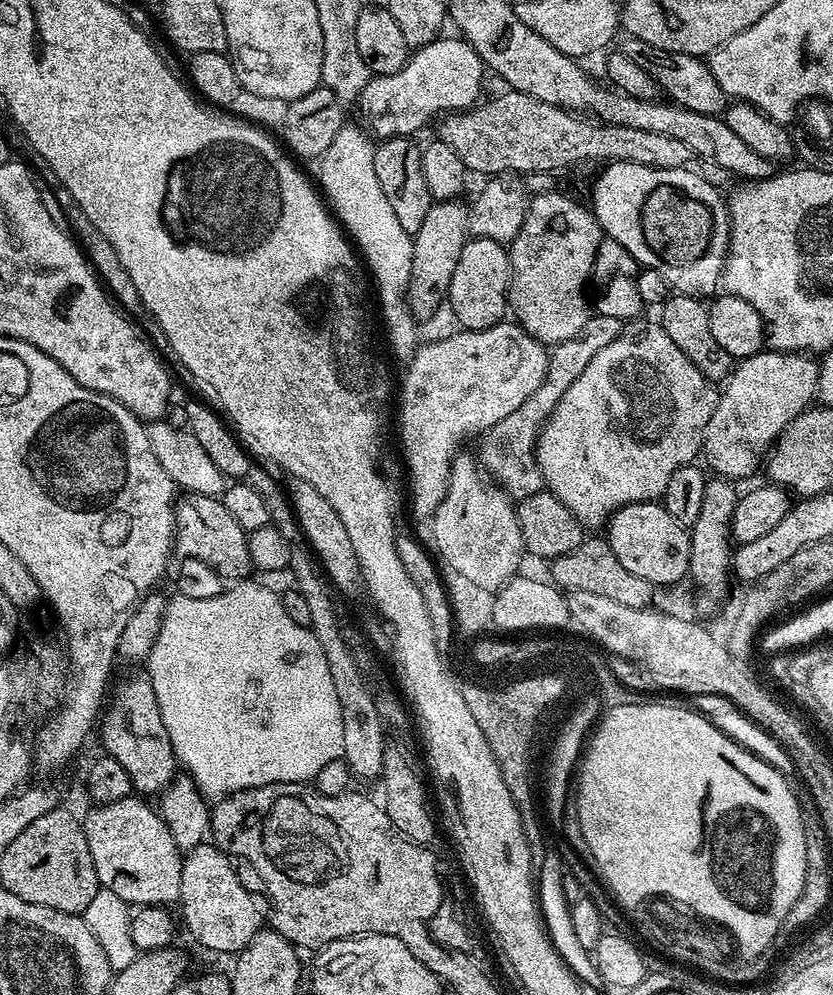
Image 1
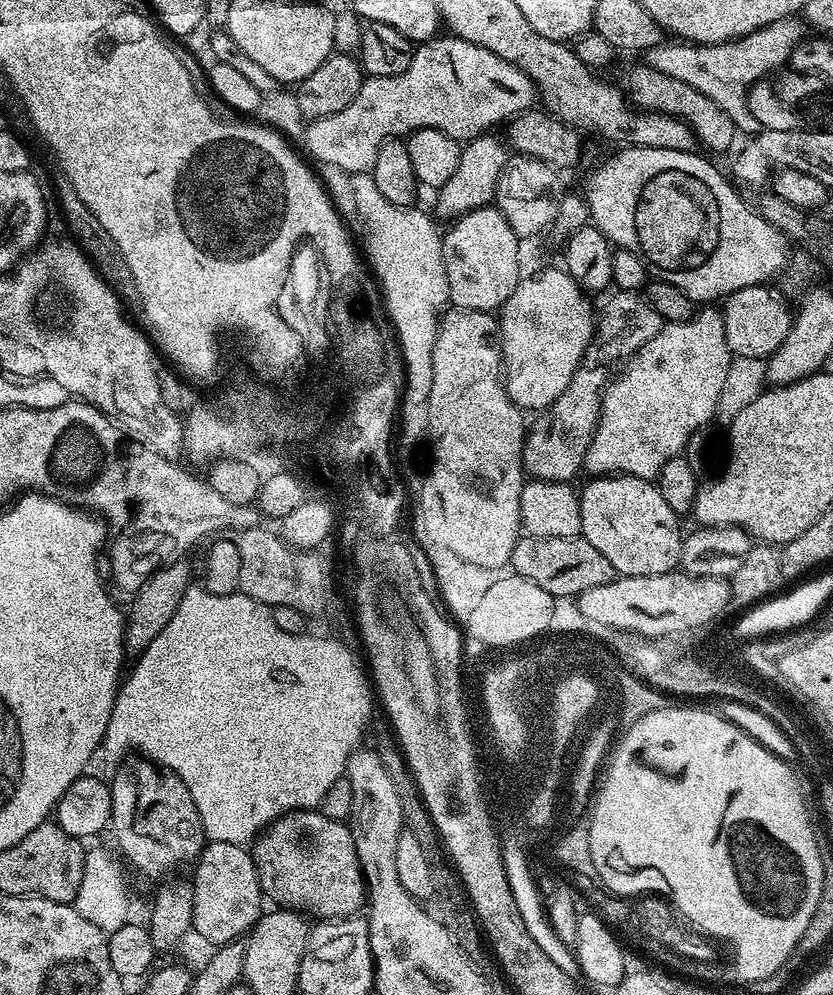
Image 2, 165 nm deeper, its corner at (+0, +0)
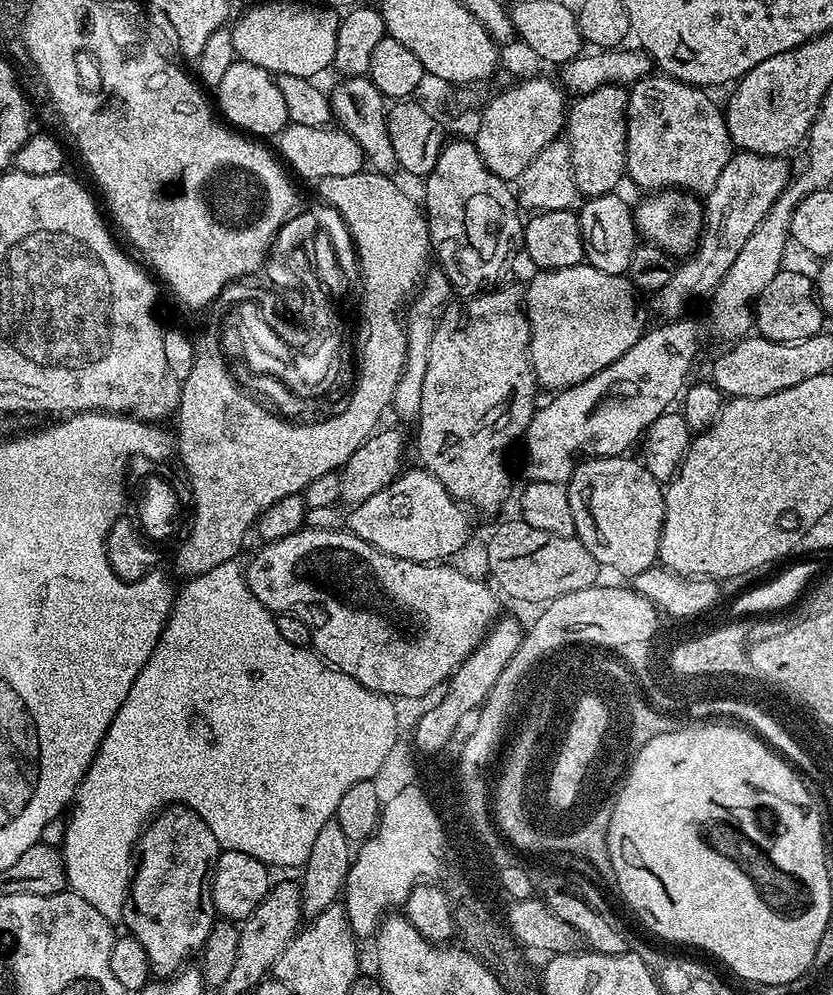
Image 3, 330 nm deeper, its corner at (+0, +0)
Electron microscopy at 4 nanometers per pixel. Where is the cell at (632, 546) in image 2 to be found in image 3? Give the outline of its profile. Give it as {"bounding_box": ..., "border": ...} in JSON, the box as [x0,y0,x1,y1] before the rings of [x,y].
{"bounding_box":[566,454,664,578],"border":[[[625,454],[581,460],[566,485],[570,510],[574,514],[576,539],[582,542],[582,546],[586,546],[586,550],[590,550],[590,554],[594,554],[597,564],[605,569],[613,568],[625,578],[634,577],[657,563],[664,525],[664,488],[661,481],[656,480],[650,470],[646,470],[643,462],[639,459],[631,460],[630,457]]]}

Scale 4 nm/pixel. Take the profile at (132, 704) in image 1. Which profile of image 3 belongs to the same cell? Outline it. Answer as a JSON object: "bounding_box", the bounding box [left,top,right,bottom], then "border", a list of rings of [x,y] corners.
{"bounding_box":[122,806,221,978],"border":[[[169,806],[149,819],[136,841],[138,859],[130,877],[128,894],[124,898],[122,924],[146,950],[148,967],[157,977],[167,978],[183,969],[192,955],[199,953],[212,933],[218,917],[212,904],[212,867],[220,857],[221,846],[210,834],[210,826],[202,822],[197,812],[187,806]]]}

